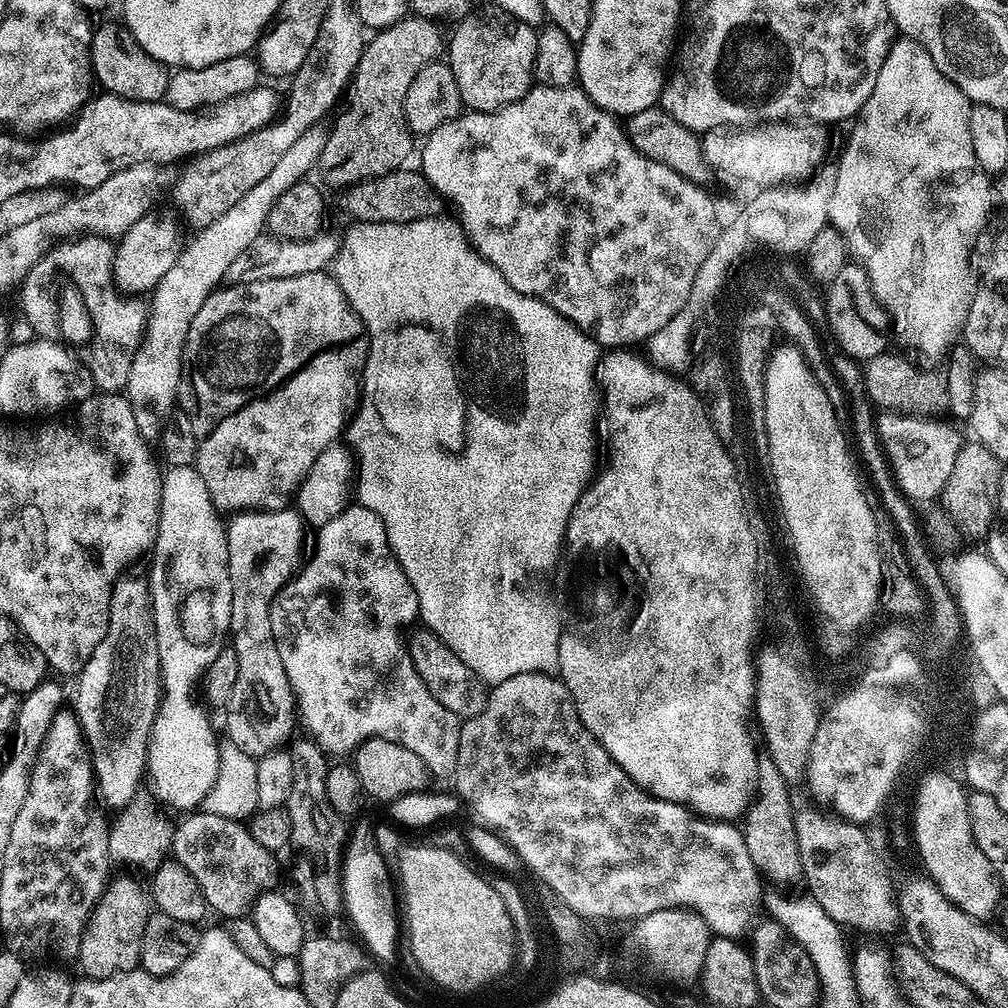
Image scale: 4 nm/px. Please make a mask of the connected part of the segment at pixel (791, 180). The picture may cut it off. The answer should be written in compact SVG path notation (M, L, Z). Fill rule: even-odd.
M715 128L702 136L704 156L711 169L717 173L728 168L728 172L736 173L737 176L747 176L757 186L792 186L797 182L807 181L815 176L823 162L824 155L829 155L829 142L824 139L824 134L818 128L758 128L756 132L743 132L739 135L724 137L721 128Z

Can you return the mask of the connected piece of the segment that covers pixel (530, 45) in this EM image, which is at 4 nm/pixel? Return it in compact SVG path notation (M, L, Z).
M489 6L479 12L473 10L465 20L451 29L452 41L446 44L446 63L452 68L454 82L458 82L461 105L473 112L497 112L508 104L518 102L534 86L536 61L536 33L533 25L522 22L501 8Z

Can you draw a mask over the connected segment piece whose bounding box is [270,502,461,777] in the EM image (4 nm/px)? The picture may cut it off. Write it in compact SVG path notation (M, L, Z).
M352 502L342 510L342 514L338 514L338 518L330 518L330 522L319 525L317 532L320 533L316 536L316 553L313 554L312 561L309 564L307 561L297 571L296 575L284 585L282 591L272 599L270 605L270 630L274 630L274 642L278 646L278 655L282 658L282 666L286 669L286 678L290 678L290 686L296 684L296 672L344 672L344 676L348 676L348 688L296 688L293 690L292 693L296 696L296 711L299 723L302 728L308 731L305 733L315 740L317 746L332 758L347 757L344 756L347 752L348 755L355 753L362 742L374 738L386 738L390 742L398 742L398 746L410 748L414 744L412 739L424 732L422 755L429 773L433 777L451 777L455 773L456 763L458 762L458 738L460 737L461 721L453 712L446 710L446 706L442 706L442 702L438 702L438 698L434 698L434 694L430 694L430 690L426 690L422 678L418 678L418 674L414 670L412 659L408 654L405 643L402 641L402 636L400 640L400 626L406 623L407 620L415 621L420 607L416 601L414 590L402 570L402 566L396 560L392 547L388 544L386 526L382 522L382 518L378 518L378 514L374 514L374 510L365 508L363 504Z

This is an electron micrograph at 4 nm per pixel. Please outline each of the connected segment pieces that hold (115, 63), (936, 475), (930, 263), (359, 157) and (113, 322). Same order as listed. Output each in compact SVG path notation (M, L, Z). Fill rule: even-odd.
M108 20L105 24L97 23L92 30L92 45L90 46L92 59L92 75L95 83L100 84L105 93L110 96L121 96L127 100L138 102L163 101L170 75L169 65L158 58L146 54L134 38L134 34L123 22Z
M884 412L875 417L876 434L891 473L909 501L932 500L935 496L937 499L944 491L946 478L950 478L954 470L954 458L958 458L962 437L944 422L940 418L902 416L899 412Z
M907 38L895 41L886 54L886 62L882 62L882 70L878 70L878 82L874 82L874 90L870 98L861 106L855 117L852 133L845 142L843 152L839 153L840 160L834 168L833 194L830 196L828 224L842 234L844 245L848 248L851 259L863 269L866 283L872 287L876 300L888 311L892 319L892 332L896 340L909 353L917 352L928 360L947 357L954 345L961 339L966 322L966 314L970 314L970 306L978 291L976 284L977 273L974 271L973 248L981 232L989 227L988 215L992 212L992 196L994 200L994 184L990 181L989 173L982 170L978 158L974 158L974 142L970 142L970 110L972 104L966 94L938 66L934 66L934 58L926 54L926 50L918 42Z
M409 14L404 19L391 24L388 28L379 29L376 36L367 41L364 53L358 62L356 71L353 72L350 83L346 88L346 102L348 105L340 112L336 121L331 121L326 138L326 146L322 146L318 173L332 188L347 190L354 184L360 184L363 180L373 180L387 172L394 172L397 168L403 168L409 163L408 155L412 152L412 140L414 133L408 128L404 103L406 94L410 90L410 82L422 70L422 66L433 63L436 56L441 55L442 40L440 44L441 29L431 20L424 20L421 16Z
M103 236L73 238L67 242L55 244L48 255L55 259L57 269L72 279L76 292L80 295L79 303L84 305L92 323L92 361L90 368L95 370L93 385L102 392L120 392L127 385L130 366L134 354L144 337L149 309L140 298L122 298L112 278L112 257L114 244Z

